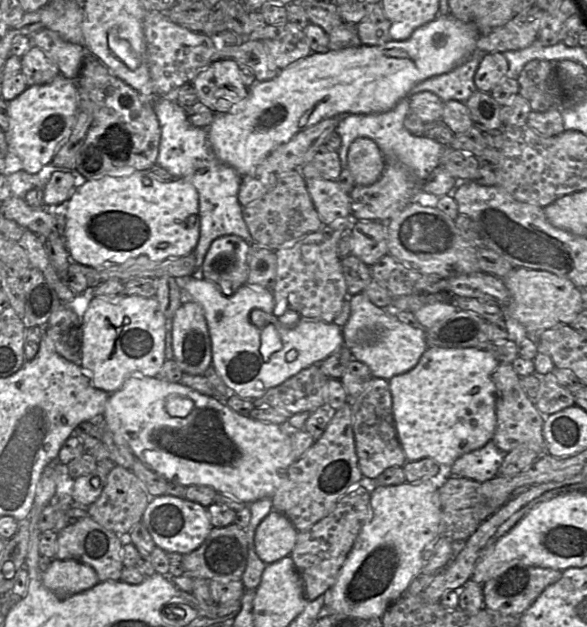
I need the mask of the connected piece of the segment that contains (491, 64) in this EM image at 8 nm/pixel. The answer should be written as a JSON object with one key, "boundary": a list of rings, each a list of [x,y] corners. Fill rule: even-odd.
{"boundary":[[[487,53],[481,58],[474,75],[474,83],[478,91],[491,93],[495,86],[507,77],[509,77],[509,63],[504,54]]]}

